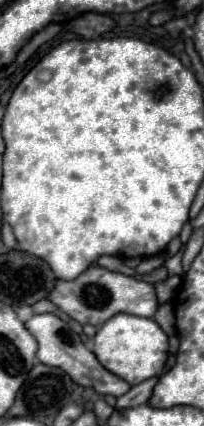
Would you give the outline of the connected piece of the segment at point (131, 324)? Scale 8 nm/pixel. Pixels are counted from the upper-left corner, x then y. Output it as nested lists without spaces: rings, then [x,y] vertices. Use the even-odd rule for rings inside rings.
[[[127,314],[113,316],[97,330],[93,338],[93,354],[97,356],[101,366],[113,372],[115,376],[123,378],[131,386],[159,376],[165,368],[167,350],[169,350],[167,334],[159,328],[155,320],[141,316],[127,316]]]

